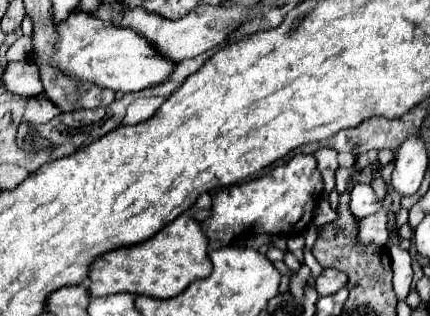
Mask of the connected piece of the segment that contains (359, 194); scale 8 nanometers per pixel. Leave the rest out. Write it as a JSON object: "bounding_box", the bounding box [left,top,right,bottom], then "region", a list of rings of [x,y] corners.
{"bounding_box":[351,184,381,220],"region":[[[357,184],[351,190],[351,212],[361,220],[365,216],[375,214],[381,208],[381,202],[377,200],[373,188],[369,184]]]}

